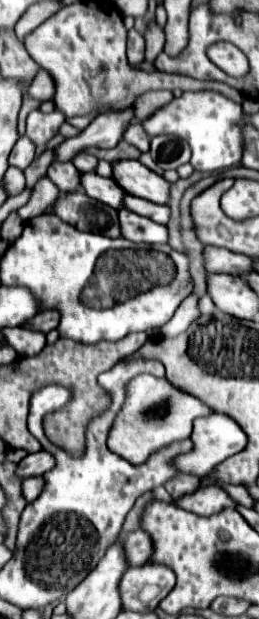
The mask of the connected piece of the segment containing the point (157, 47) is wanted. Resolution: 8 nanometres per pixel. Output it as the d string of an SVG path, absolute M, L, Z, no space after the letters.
M156 21L148 23L144 31L144 39L146 39L146 61L154 61L158 53L162 53L164 49L164 31L158 27Z

